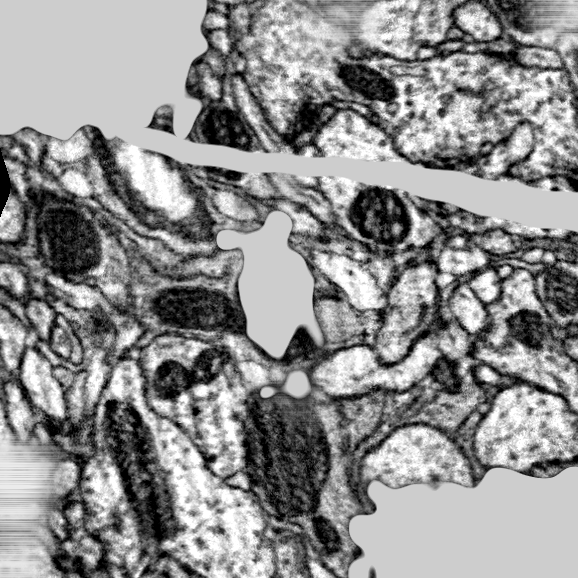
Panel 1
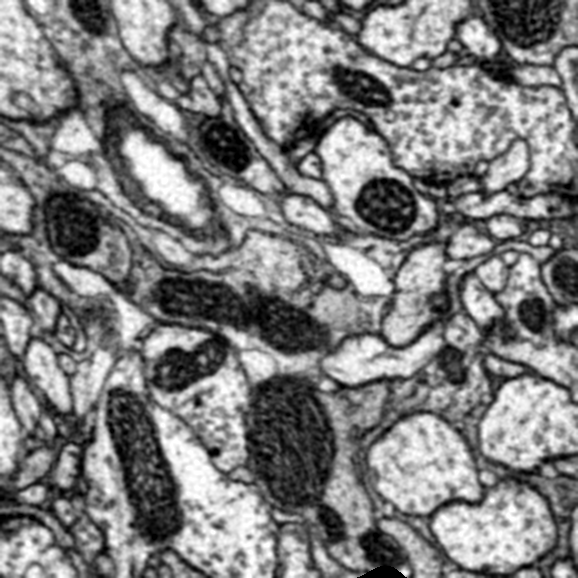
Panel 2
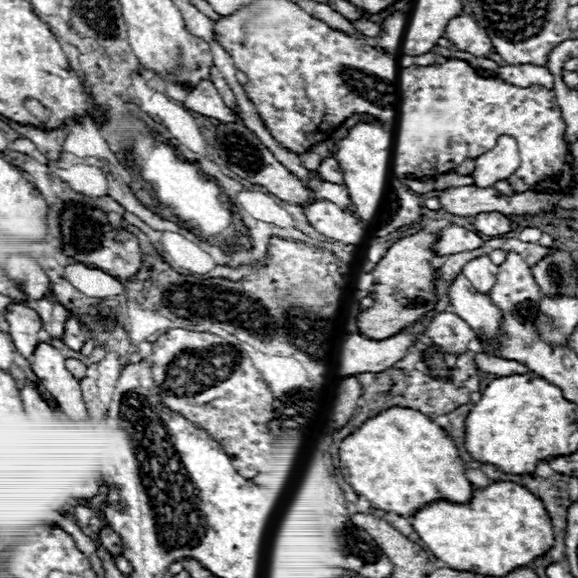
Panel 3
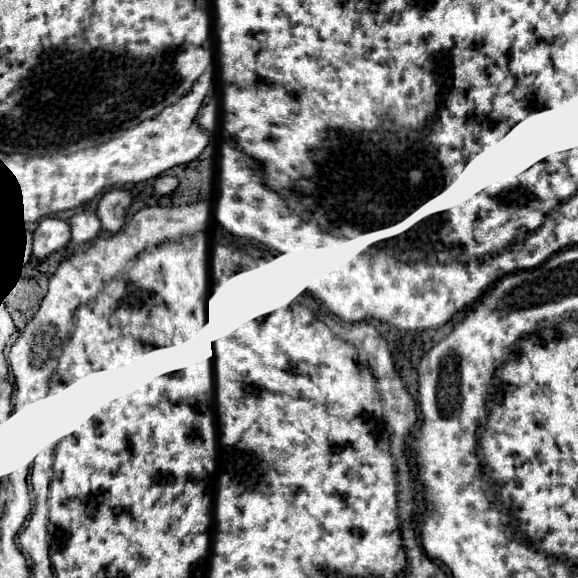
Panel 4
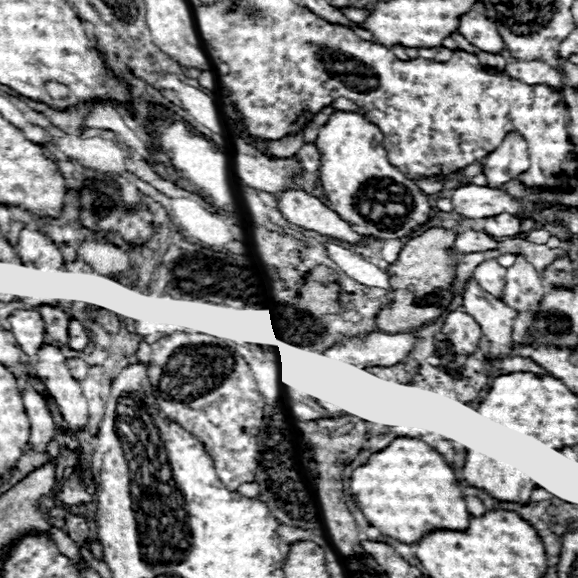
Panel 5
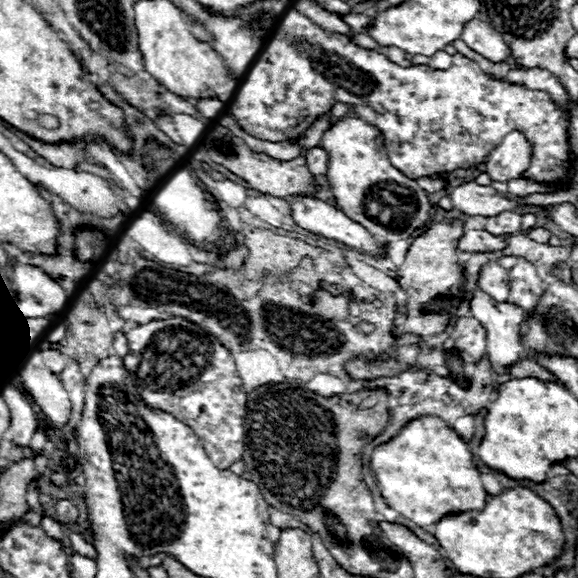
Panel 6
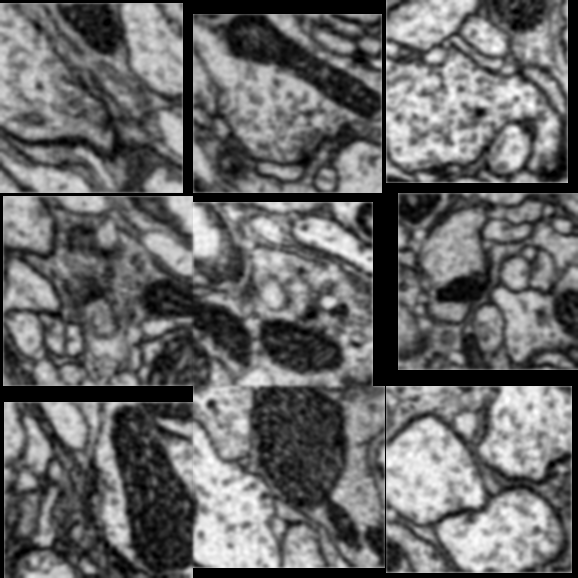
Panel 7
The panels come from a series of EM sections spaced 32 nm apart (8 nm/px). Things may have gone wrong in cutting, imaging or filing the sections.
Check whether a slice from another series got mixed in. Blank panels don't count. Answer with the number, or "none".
4

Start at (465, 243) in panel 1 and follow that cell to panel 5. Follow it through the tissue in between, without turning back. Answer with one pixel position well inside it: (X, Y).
(468, 242)

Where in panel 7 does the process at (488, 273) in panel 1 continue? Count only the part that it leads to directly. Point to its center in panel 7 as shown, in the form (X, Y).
(515, 271)

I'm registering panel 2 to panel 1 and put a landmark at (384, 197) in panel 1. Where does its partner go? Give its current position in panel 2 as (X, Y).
(387, 185)

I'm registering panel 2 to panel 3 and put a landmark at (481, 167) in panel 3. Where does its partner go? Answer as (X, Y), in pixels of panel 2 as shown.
(495, 171)

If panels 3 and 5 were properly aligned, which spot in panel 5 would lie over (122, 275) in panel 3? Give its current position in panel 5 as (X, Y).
(134, 247)

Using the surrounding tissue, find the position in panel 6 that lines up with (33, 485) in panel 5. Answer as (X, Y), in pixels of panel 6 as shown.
(16, 469)

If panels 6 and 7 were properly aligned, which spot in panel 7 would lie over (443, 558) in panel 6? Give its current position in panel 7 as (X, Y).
(441, 555)

